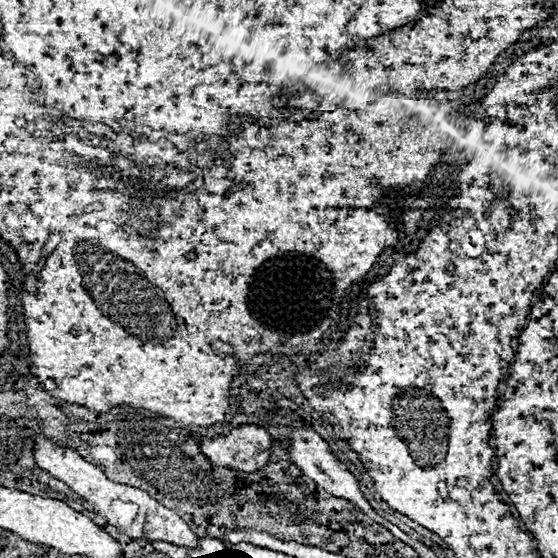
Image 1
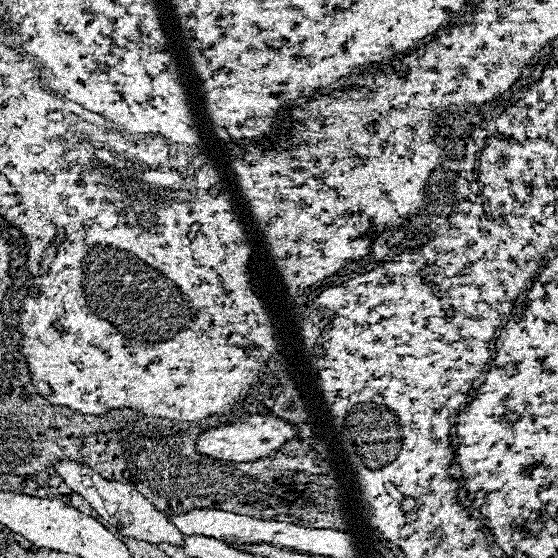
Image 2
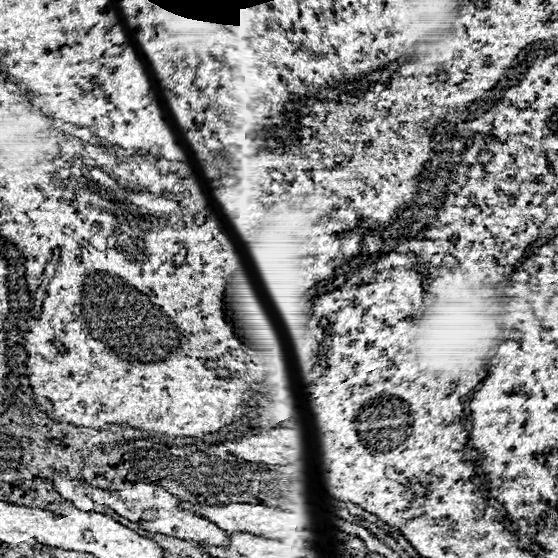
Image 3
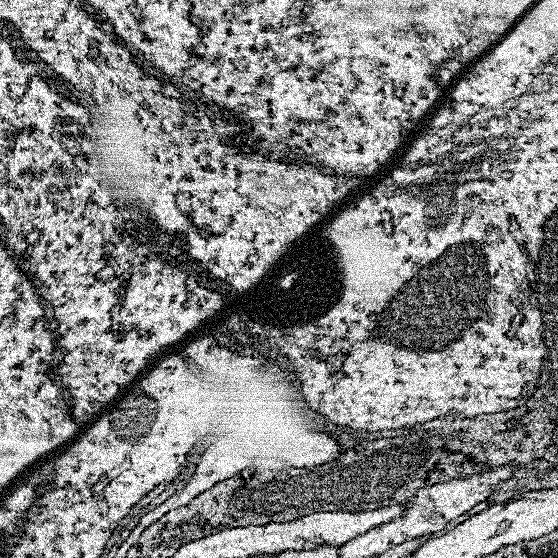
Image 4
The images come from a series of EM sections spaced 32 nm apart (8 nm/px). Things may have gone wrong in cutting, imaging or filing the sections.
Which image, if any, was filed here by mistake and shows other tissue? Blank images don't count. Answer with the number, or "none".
none

